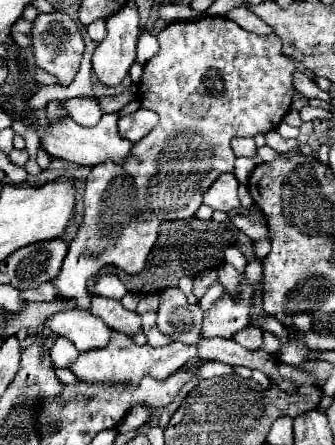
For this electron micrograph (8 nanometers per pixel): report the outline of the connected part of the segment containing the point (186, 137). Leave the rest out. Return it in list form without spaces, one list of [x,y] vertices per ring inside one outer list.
[[[201,17],[197,21],[177,21],[177,23],[171,23],[167,25],[159,35],[159,53],[145,65],[145,71],[143,71],[143,77],[139,81],[139,99],[141,99],[141,107],[143,109],[151,109],[159,115],[159,123],[153,127],[153,131],[149,131],[141,141],[137,141],[127,159],[123,163],[113,163],[113,161],[107,161],[107,163],[101,163],[101,165],[95,165],[87,177],[87,185],[85,185],[85,217],[83,217],[83,225],[77,233],[77,237],[71,241],[69,245],[69,251],[67,251],[67,257],[63,261],[63,267],[61,267],[61,273],[59,277],[53,281],[55,283],[55,289],[65,297],[65,299],[75,299],[77,301],[77,307],[81,310],[88,311],[90,309],[90,297],[87,292],[87,281],[91,277],[95,277],[99,273],[99,269],[103,265],[115,265],[127,273],[139,273],[143,267],[145,267],[145,261],[147,261],[147,255],[151,251],[151,247],[155,245],[155,239],[157,239],[157,231],[159,231],[159,225],[165,221],[165,219],[191,219],[195,215],[195,211],[201,207],[203,203],[203,191],[207,191],[213,181],[221,175],[221,173],[231,173],[233,171],[233,163],[235,163],[235,153],[231,149],[231,139],[233,137],[255,137],[259,133],[267,133],[271,129],[277,129],[279,123],[283,121],[283,117],[287,115],[289,107],[291,107],[291,99],[295,95],[295,89],[293,89],[293,81],[291,81],[291,73],[295,71],[295,63],[291,59],[287,59],[283,53],[281,53],[281,39],[271,33],[267,37],[259,37],[255,33],[249,33],[245,29],[241,29],[237,23],[229,21],[227,17]]]

